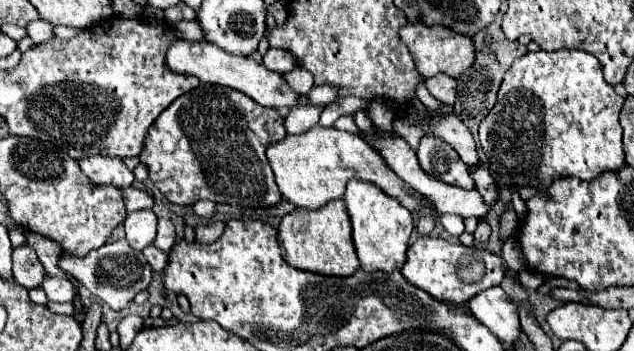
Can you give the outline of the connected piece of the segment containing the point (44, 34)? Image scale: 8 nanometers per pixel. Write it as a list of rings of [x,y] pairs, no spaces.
[[[43,20],[31,22],[31,24],[27,26],[27,34],[29,34],[29,38],[31,38],[35,44],[39,44],[39,42],[49,42],[49,40],[55,38],[55,36],[53,36],[53,26],[51,26],[51,22],[43,22]]]

